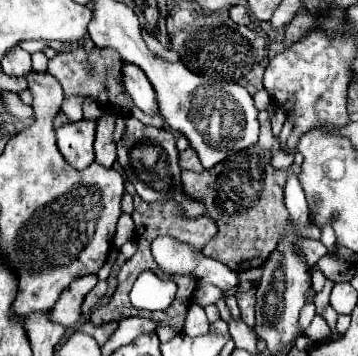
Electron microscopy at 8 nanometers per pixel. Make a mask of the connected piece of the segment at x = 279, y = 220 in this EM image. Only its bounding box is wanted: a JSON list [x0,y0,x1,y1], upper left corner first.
[182,144,302,272]

